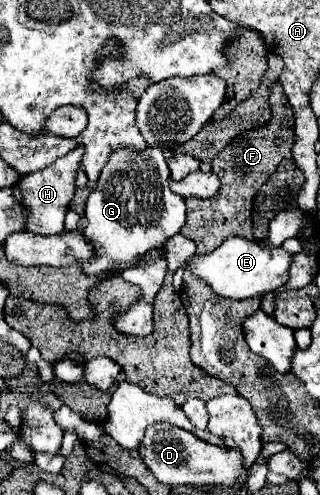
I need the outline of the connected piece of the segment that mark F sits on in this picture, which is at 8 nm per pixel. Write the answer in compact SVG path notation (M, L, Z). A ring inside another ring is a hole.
M275 82L271 88L269 104L271 104L271 120L259 126L257 130L249 130L235 136L235 140L231 140L231 144L227 144L227 148L219 156L215 156L215 160L211 162L211 170L221 178L221 188L217 196L209 200L201 200L201 198L185 200L187 222L181 228L181 234L191 238L197 244L197 252L195 252L197 256L211 254L219 244L223 244L231 236L253 238L253 232L251 232L253 198L259 186L269 180L269 176L277 170L277 166L283 160L291 158L295 116L279 82Z

